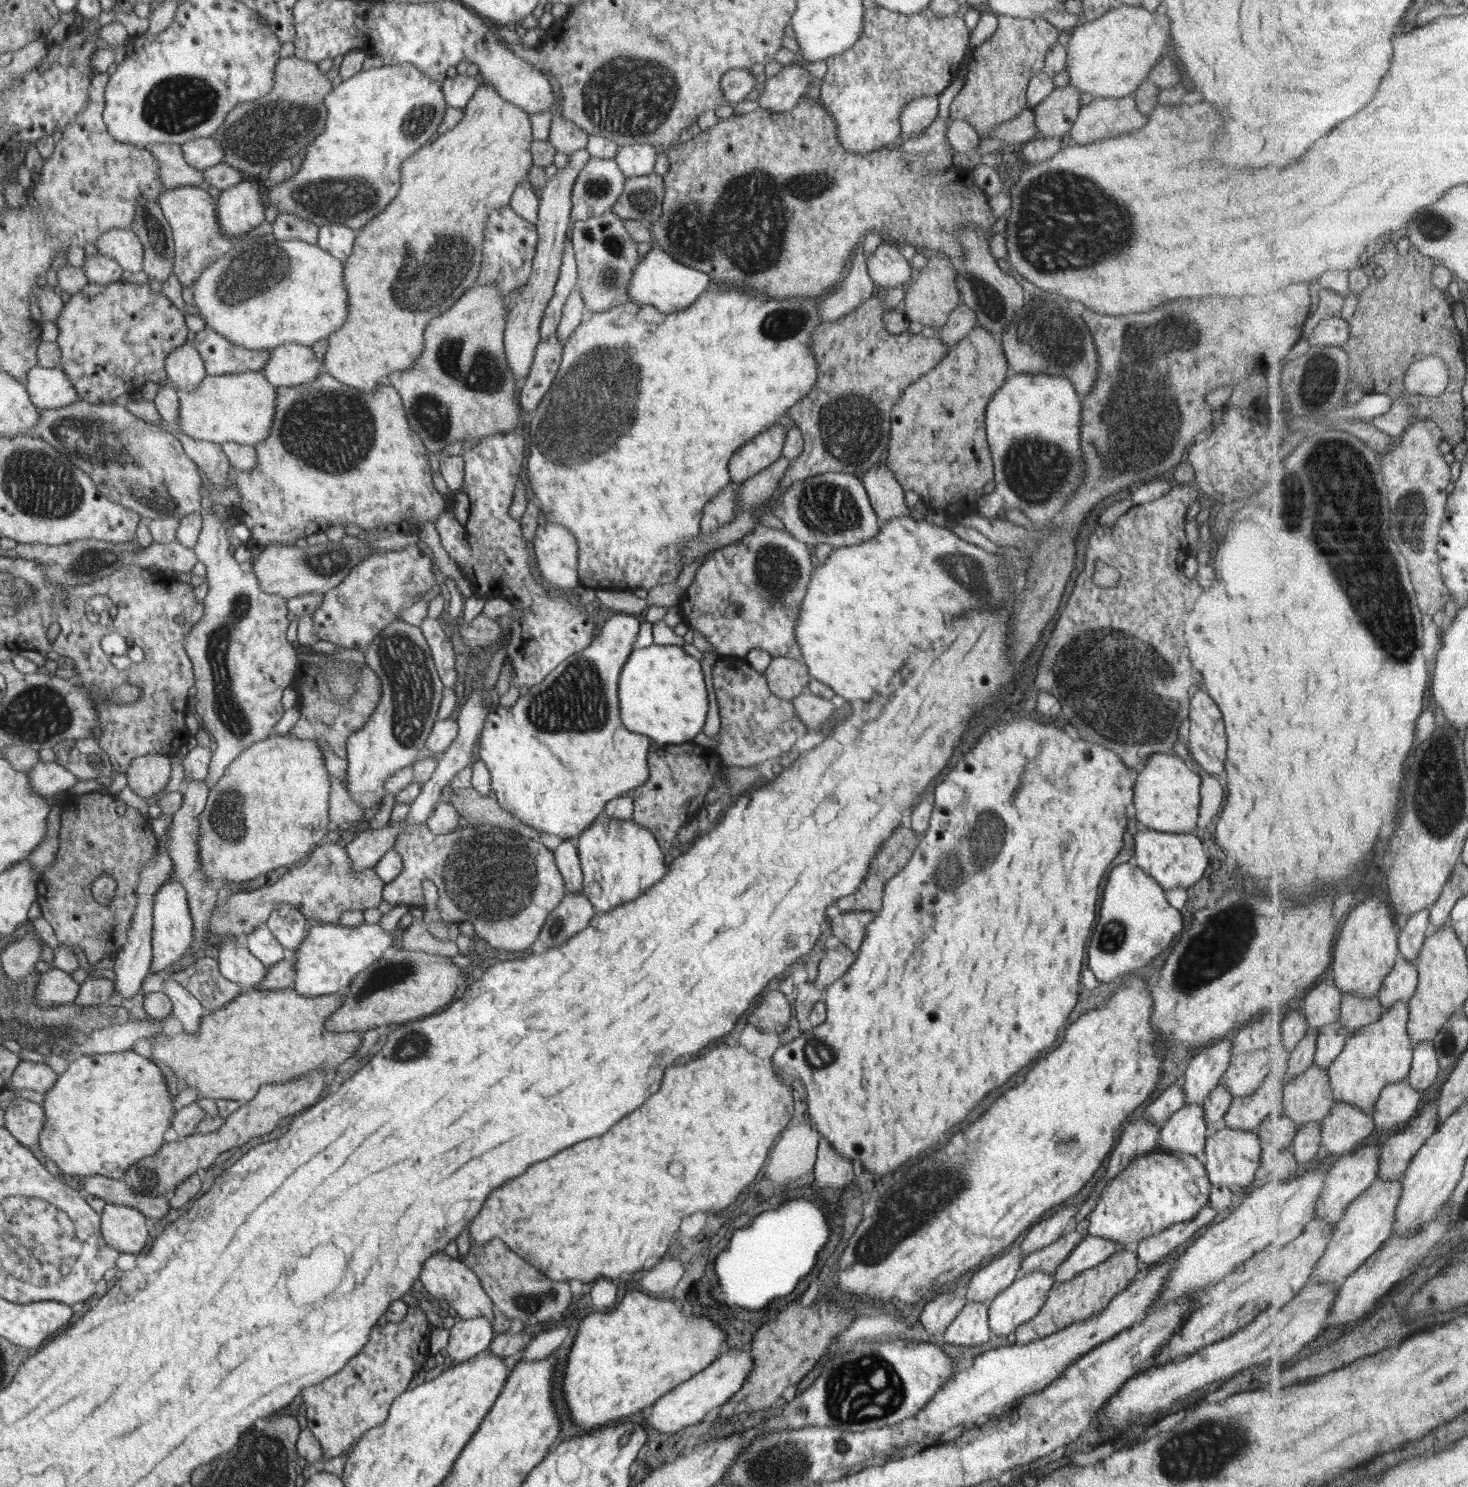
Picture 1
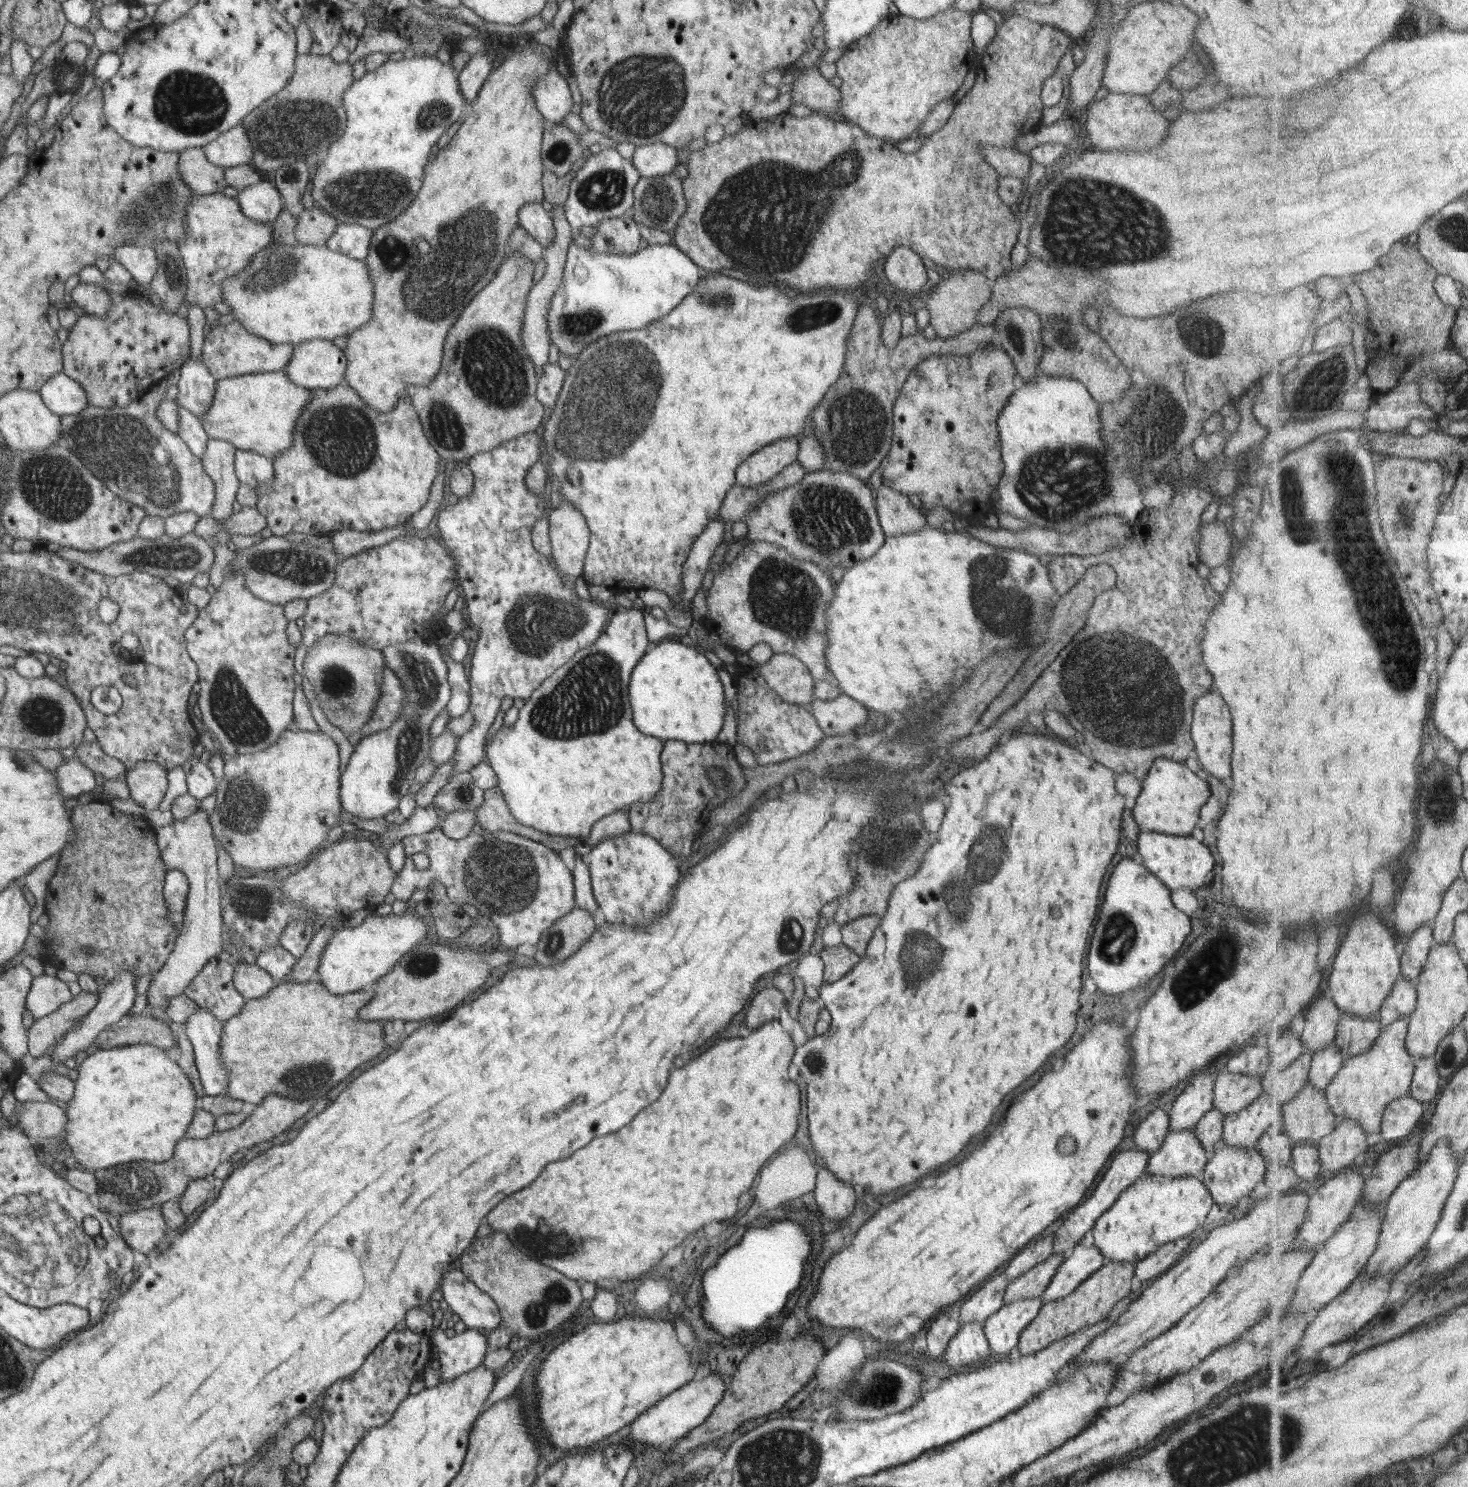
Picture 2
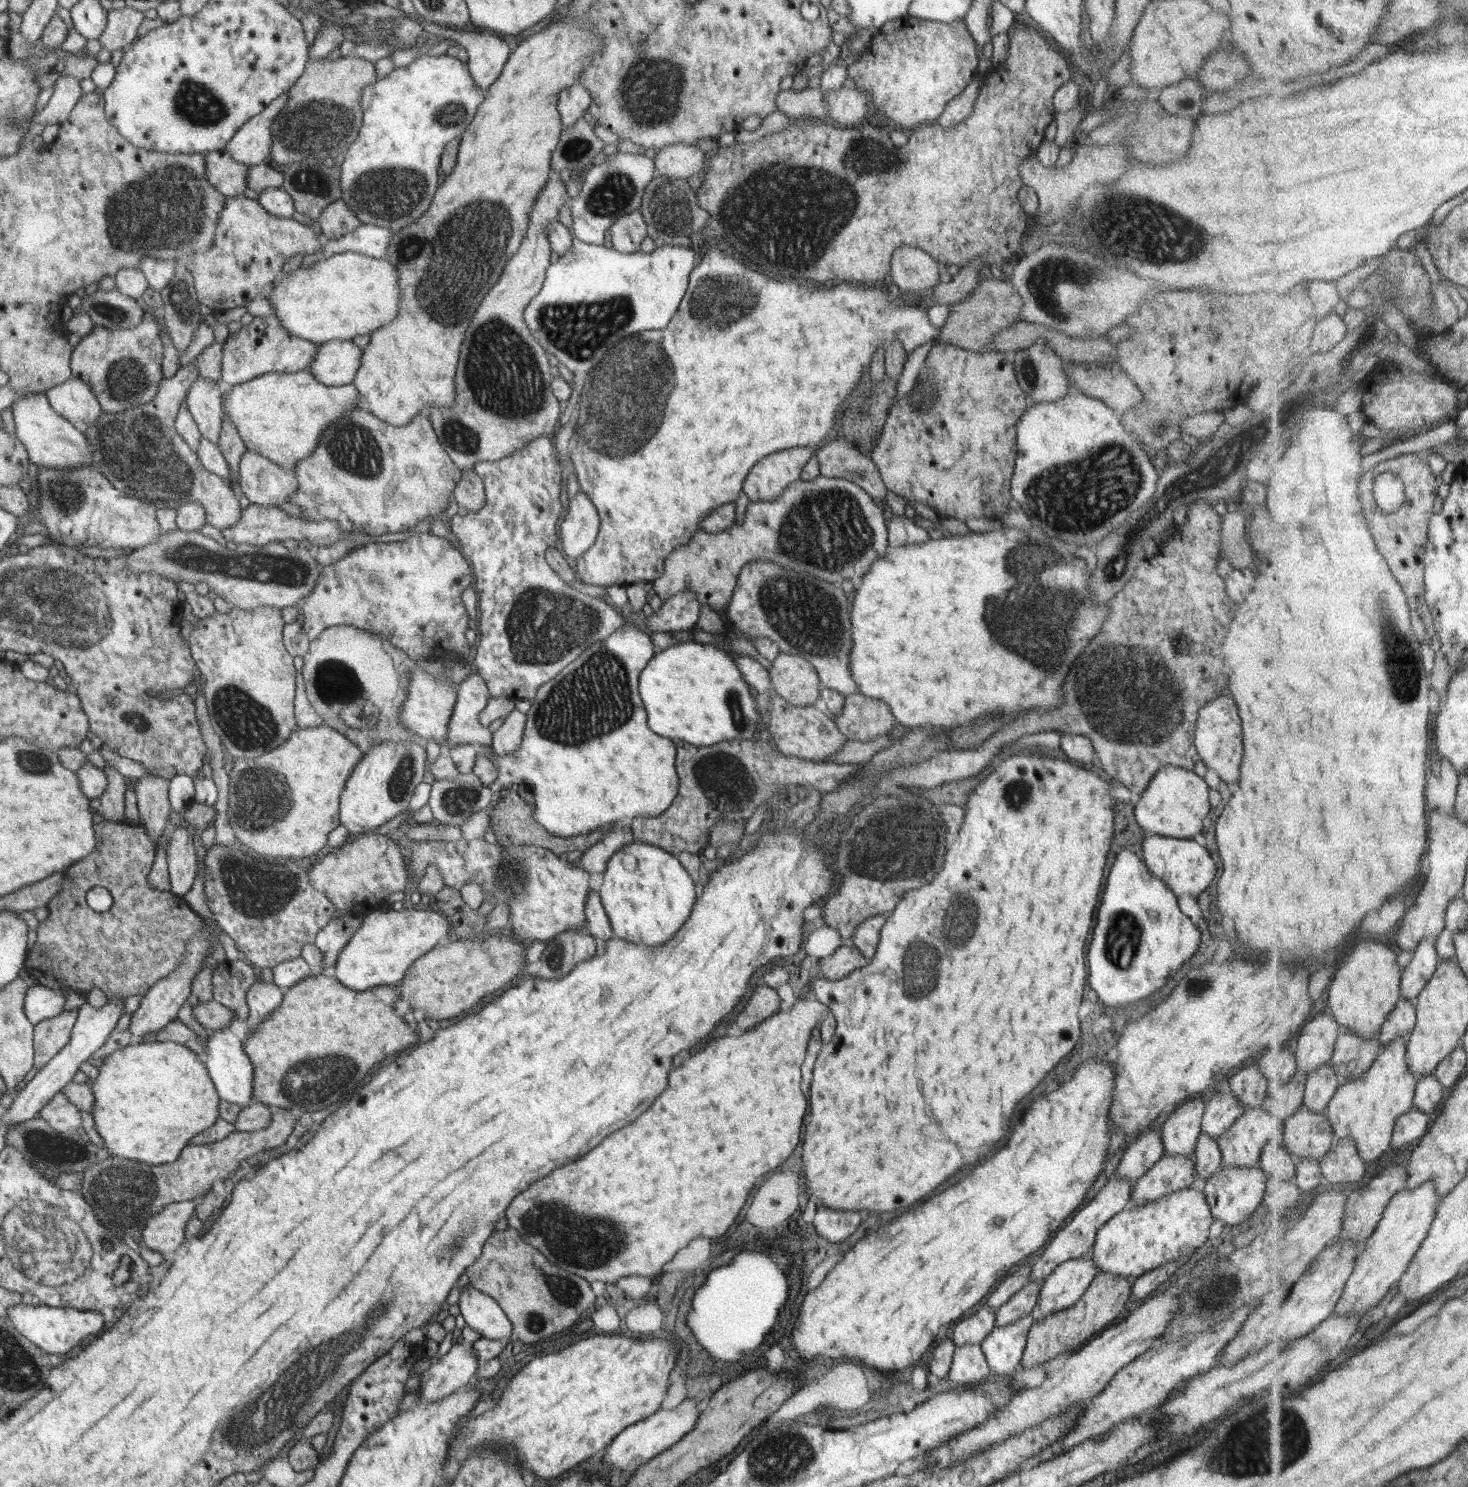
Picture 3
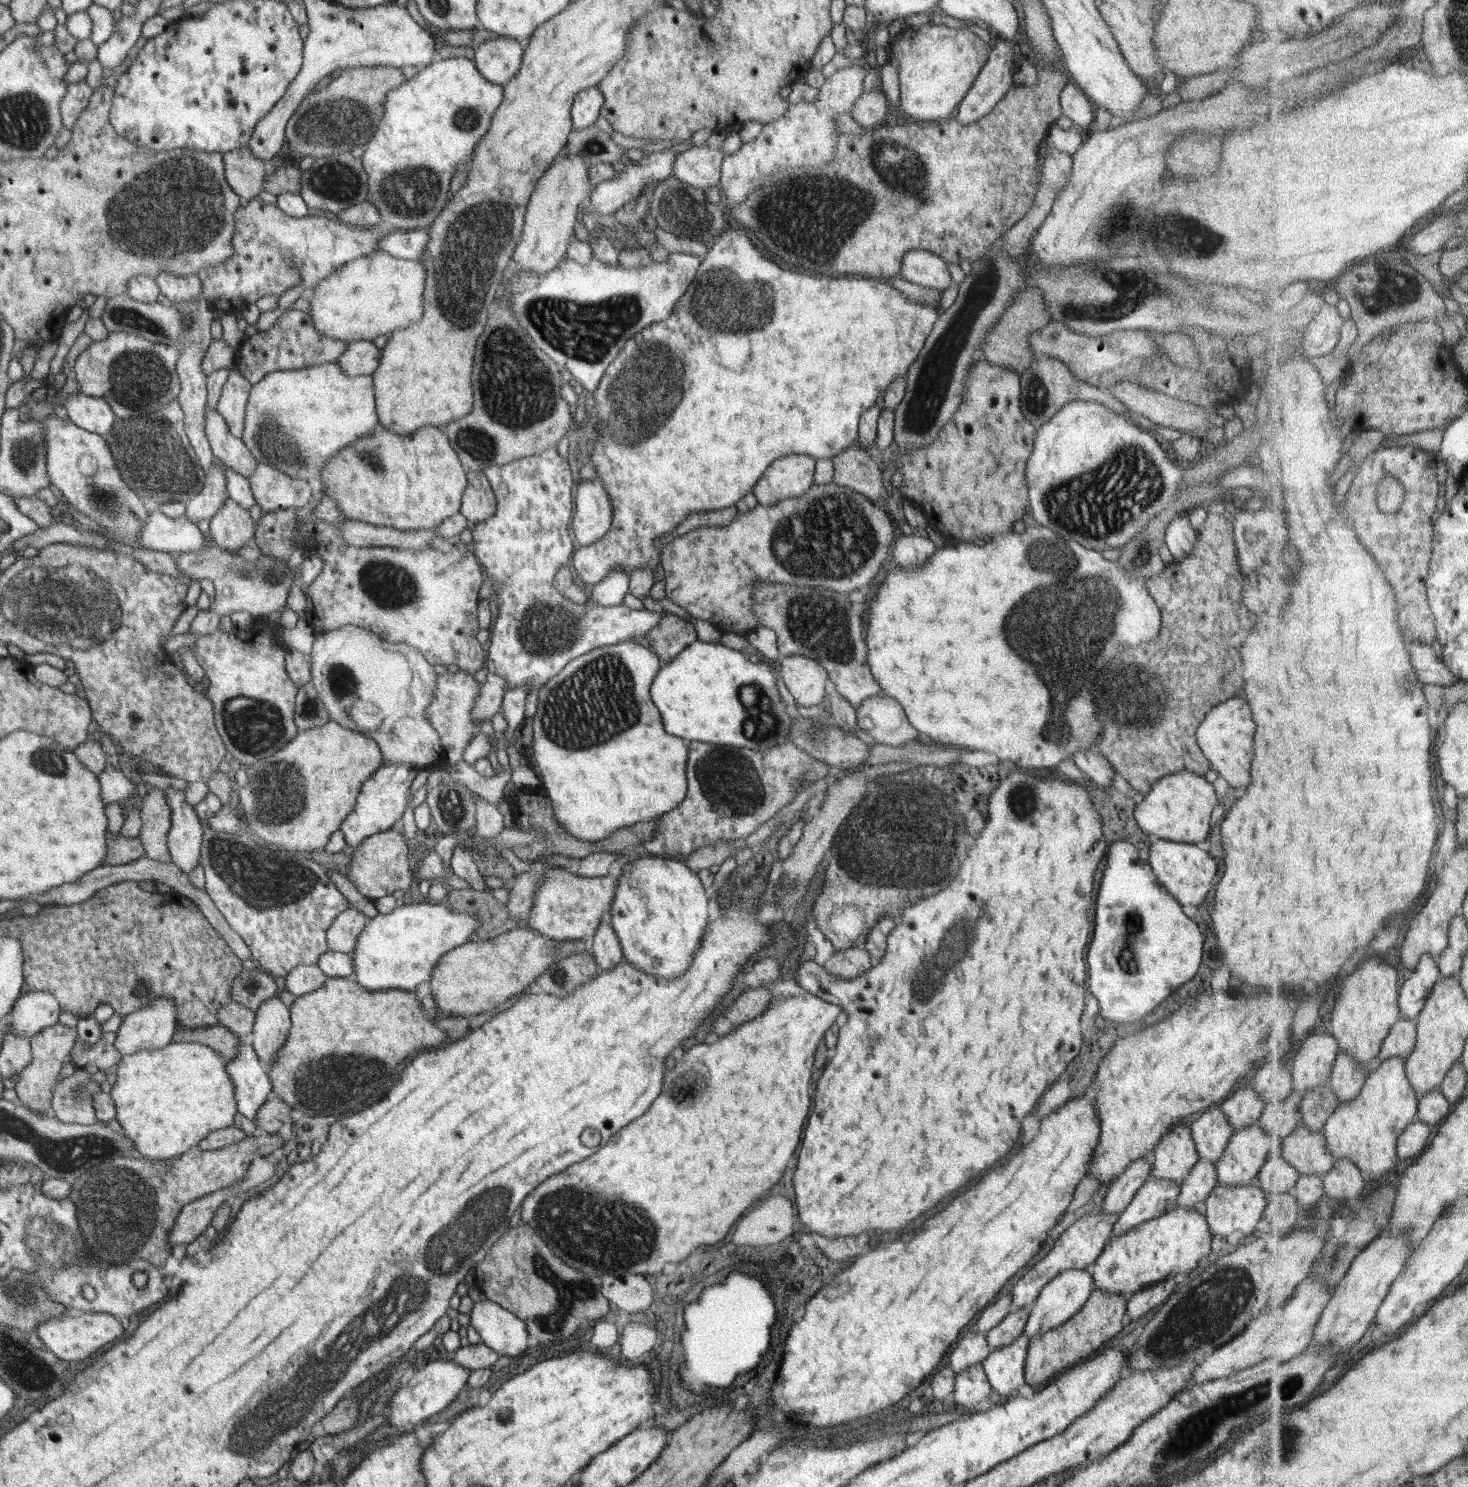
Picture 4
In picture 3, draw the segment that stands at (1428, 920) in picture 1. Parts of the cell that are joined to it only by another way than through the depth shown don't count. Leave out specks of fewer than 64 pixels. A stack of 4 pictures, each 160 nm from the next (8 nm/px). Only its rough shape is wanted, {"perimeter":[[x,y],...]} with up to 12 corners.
{"perimeter":[[1427,938],[1403,973],[1405,998],[1418,1000],[1444,961]]}

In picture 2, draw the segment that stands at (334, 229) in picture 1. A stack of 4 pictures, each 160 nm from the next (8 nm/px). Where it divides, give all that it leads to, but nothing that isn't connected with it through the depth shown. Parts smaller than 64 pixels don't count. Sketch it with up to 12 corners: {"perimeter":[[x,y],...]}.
{"perimeter":[[339,223],[325,245],[364,260],[372,232],[360,224]]}

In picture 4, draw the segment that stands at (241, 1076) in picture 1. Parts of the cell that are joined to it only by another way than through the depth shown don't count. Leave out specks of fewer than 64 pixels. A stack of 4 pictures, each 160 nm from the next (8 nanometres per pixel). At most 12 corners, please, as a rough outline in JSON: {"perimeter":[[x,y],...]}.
{"perimeter":[[327,977],[268,1066],[310,1117],[384,1098],[442,1044],[413,991]]}

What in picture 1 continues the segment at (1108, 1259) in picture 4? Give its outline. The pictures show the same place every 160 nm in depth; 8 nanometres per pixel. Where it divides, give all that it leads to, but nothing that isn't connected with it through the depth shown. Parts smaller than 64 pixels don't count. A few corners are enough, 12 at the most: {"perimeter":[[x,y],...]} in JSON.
{"perimeter":[[1156,1149],[1106,1183],[1089,1234],[1134,1249],[1209,1204],[1205,1166]]}

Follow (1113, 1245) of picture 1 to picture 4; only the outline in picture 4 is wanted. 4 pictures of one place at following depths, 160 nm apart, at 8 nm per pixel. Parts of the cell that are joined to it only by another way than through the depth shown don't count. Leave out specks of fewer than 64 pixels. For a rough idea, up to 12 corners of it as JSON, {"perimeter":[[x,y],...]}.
{"perimeter":[[1089,1269],[1063,1270],[1039,1292],[1030,1339],[1072,1318],[1095,1289]]}

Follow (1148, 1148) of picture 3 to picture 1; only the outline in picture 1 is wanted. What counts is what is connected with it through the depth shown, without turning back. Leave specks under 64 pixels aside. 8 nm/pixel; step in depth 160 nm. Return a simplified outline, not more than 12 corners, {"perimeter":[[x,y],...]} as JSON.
{"perimeter":[[1173,1083],[1147,1107],[1144,1118],[1161,1128],[1184,1105]]}

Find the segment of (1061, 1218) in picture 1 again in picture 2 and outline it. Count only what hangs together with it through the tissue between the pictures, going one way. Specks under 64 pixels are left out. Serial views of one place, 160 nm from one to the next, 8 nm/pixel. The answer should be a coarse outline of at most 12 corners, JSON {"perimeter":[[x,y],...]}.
{"perimeter":[[1056,1234],[1025,1246],[1003,1270],[1010,1282],[1053,1252]]}

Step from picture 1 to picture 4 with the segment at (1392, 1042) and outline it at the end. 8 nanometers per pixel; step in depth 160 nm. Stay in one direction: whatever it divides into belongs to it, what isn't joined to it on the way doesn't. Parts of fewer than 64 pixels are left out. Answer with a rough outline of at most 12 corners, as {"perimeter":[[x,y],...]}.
{"perimeter":[[1406,1056],[1380,1062],[1325,1129],[1368,1181],[1421,1119]]}

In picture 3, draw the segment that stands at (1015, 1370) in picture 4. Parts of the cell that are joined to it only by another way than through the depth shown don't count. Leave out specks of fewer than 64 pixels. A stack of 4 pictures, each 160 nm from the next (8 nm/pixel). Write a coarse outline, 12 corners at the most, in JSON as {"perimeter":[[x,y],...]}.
{"perimeter":[[1031,1314],[995,1326],[981,1344],[991,1373],[1011,1379]]}

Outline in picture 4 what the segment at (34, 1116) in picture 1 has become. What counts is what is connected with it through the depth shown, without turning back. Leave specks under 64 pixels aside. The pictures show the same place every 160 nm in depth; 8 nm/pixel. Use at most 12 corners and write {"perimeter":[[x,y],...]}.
{"perimeter":[[77,1069],[57,1081],[51,1113],[64,1124],[99,1123],[100,1083]]}

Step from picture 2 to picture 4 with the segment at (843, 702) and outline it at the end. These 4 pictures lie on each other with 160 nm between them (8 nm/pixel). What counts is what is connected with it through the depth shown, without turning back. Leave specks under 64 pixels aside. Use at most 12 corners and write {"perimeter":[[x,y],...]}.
{"perimeter":[[880,694],[856,709],[857,725],[878,744],[902,746],[920,733],[894,698]]}

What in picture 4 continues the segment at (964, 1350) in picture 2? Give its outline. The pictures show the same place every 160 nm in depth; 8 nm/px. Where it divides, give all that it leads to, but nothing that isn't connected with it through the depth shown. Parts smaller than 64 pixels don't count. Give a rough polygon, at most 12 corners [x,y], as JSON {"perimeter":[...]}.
{"perimeter":[[983,1365],[955,1377],[954,1404],[969,1413],[987,1406]]}

